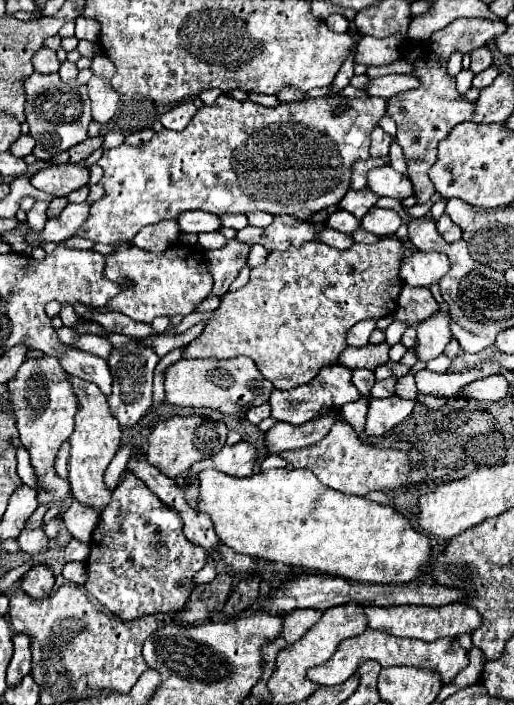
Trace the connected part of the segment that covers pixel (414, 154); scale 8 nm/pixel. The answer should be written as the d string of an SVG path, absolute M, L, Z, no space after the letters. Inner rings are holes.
M429 51L423 53L417 61L413 61L417 71L413 75L421 77L421 87L413 91L405 91L401 95L395 95L389 99L387 113L395 119L397 123L397 143L405 153L407 159L407 177L413 183L413 191L417 197L417 203L427 203L435 195L435 185L427 177L427 169L435 163L437 159L437 143L445 139L445 135L463 121L471 119L473 113L473 103L465 101L463 95L455 91L455 79L447 75L445 63L437 63Z

